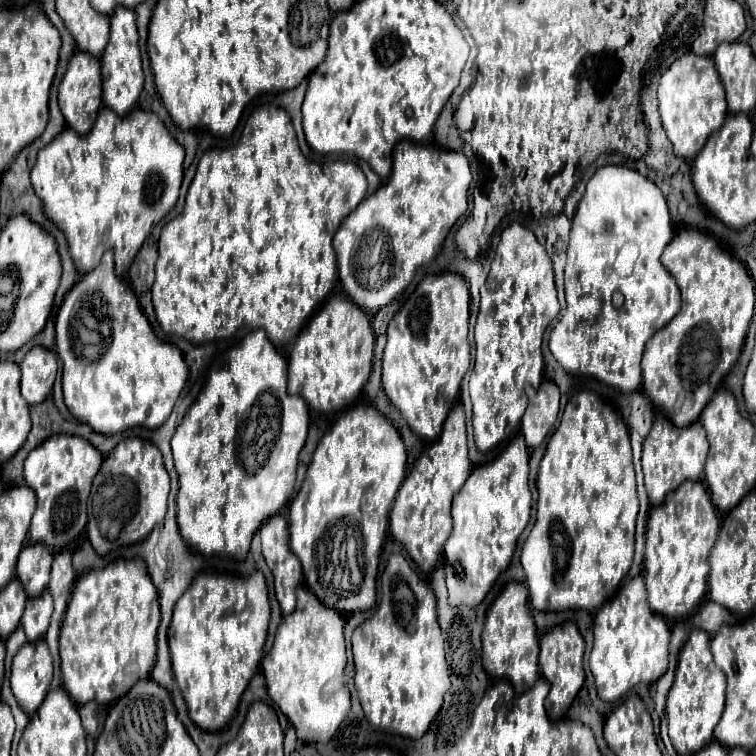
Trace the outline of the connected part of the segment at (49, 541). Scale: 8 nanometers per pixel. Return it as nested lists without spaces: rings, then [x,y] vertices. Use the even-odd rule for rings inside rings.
[[[57,434],[33,448],[25,460],[25,482],[37,494],[37,512],[31,518],[29,538],[33,544],[47,544],[55,552],[71,544],[87,524],[87,498],[91,482],[99,472],[103,456],[97,448],[69,434]]]

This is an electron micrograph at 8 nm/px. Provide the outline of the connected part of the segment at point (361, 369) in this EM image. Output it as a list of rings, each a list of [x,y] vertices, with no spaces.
[[[347,296],[329,298],[295,340],[289,356],[287,392],[301,396],[315,412],[331,414],[349,408],[369,380],[373,346],[375,334],[365,312]]]

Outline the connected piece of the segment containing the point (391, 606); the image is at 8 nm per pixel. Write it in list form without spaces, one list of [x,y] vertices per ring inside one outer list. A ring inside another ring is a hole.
[[[393,554],[381,576],[381,600],[375,614],[353,632],[353,682],[371,726],[391,728],[409,738],[427,732],[451,686],[445,660],[445,636],[437,622],[435,594],[401,554]]]

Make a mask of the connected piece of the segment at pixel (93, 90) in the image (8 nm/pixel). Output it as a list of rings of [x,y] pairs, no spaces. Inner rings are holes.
[[[85,52],[73,54],[63,82],[59,86],[59,108],[69,128],[75,128],[75,132],[79,134],[87,134],[91,130],[91,124],[95,122],[95,116],[101,108],[101,64],[97,58]]]

